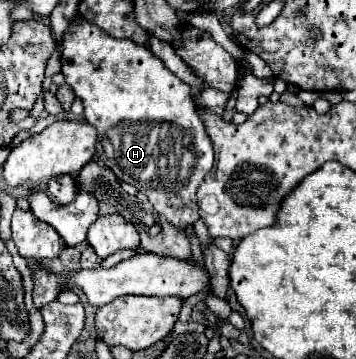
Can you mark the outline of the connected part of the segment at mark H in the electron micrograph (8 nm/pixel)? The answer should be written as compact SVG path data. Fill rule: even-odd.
M76 19L62 43L62 73L66 83L74 89L76 97L84 103L84 117L98 131L96 157L110 165L116 177L124 183L134 185L142 191L152 207L162 213L176 229L186 229L198 221L196 191L200 181L208 175L214 165L212 143L204 131L204 125L196 113L192 101L192 89L180 81L168 67L154 57L148 47L136 45L134 41L122 41L104 33L98 25Z

